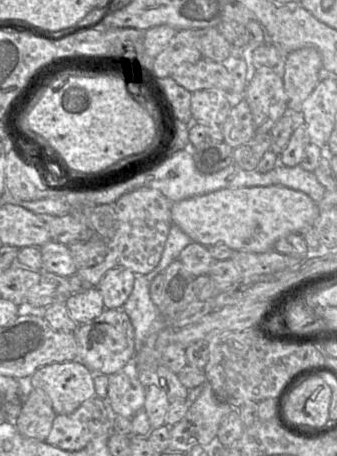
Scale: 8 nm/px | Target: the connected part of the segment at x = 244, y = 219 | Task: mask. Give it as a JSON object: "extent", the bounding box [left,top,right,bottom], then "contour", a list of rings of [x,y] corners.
{"extent":[171,185,318,253],"contour":[[[271,185],[221,189],[179,200],[173,203],[171,215],[173,224],[192,242],[206,247],[223,244],[234,251],[265,253],[273,250],[280,238],[309,228],[318,215],[318,207],[316,201],[301,191]]]}

